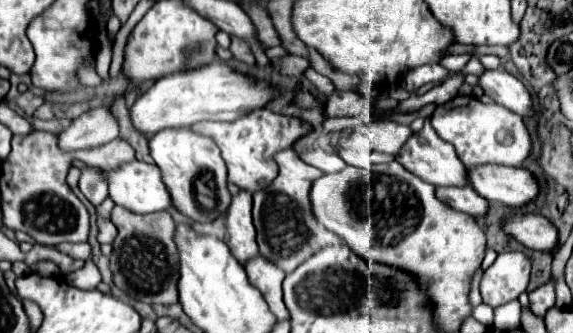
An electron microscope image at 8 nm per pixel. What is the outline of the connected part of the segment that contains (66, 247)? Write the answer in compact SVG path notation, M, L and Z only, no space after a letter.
M61 242L59 246L55 246L59 252L71 256L71 258L81 258L81 260L89 260L91 256L91 246L87 242L83 244L71 244L71 242Z

